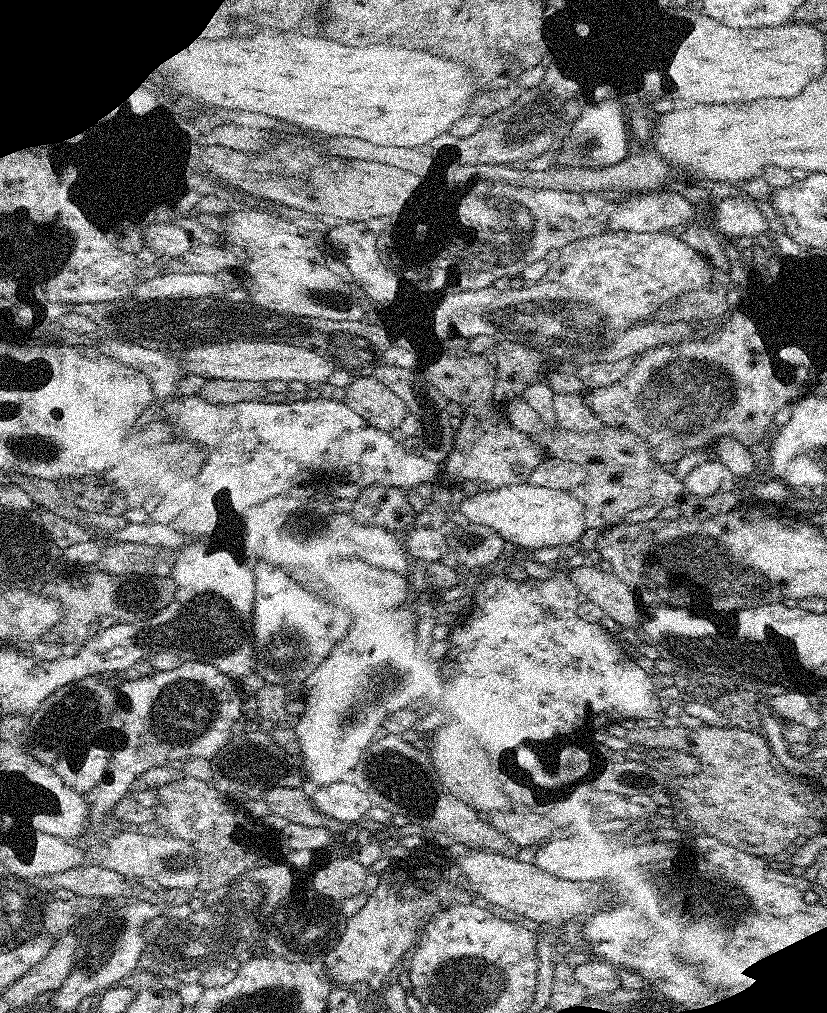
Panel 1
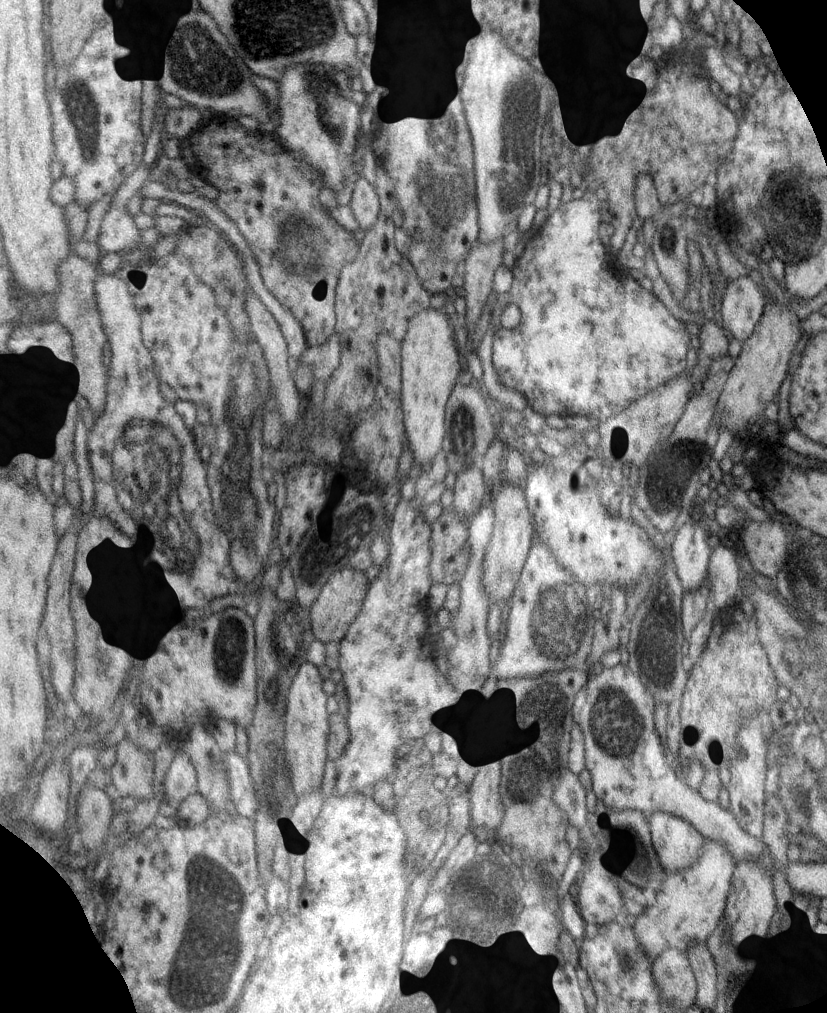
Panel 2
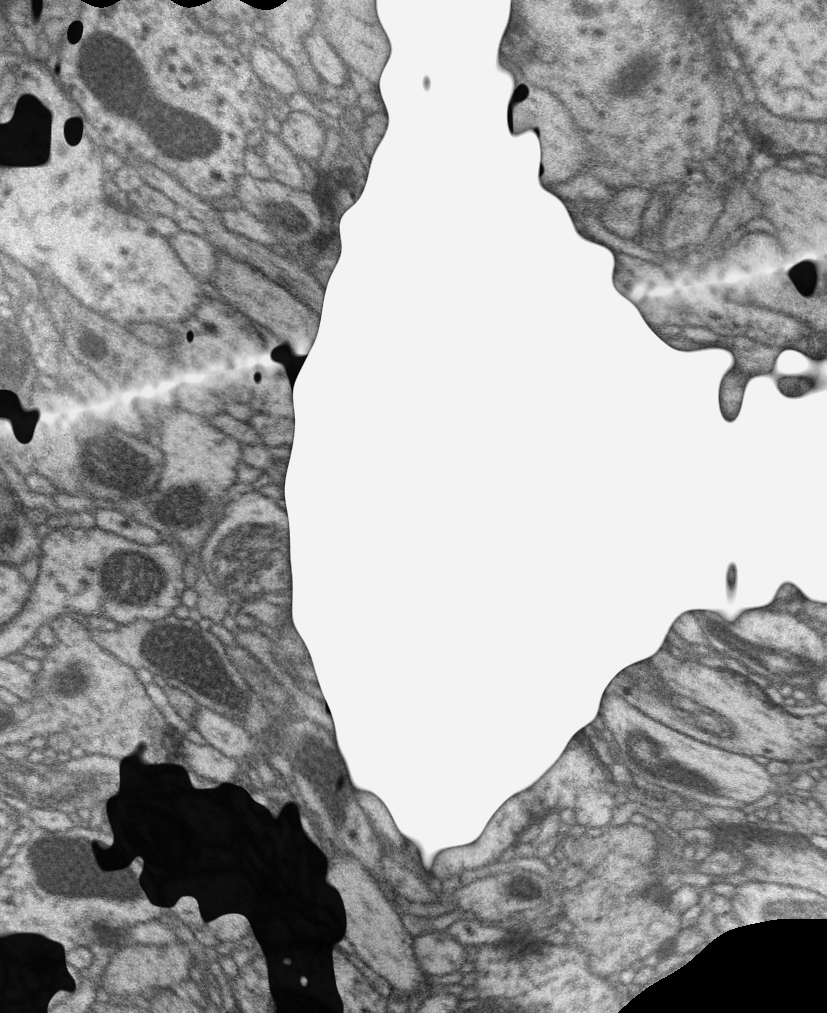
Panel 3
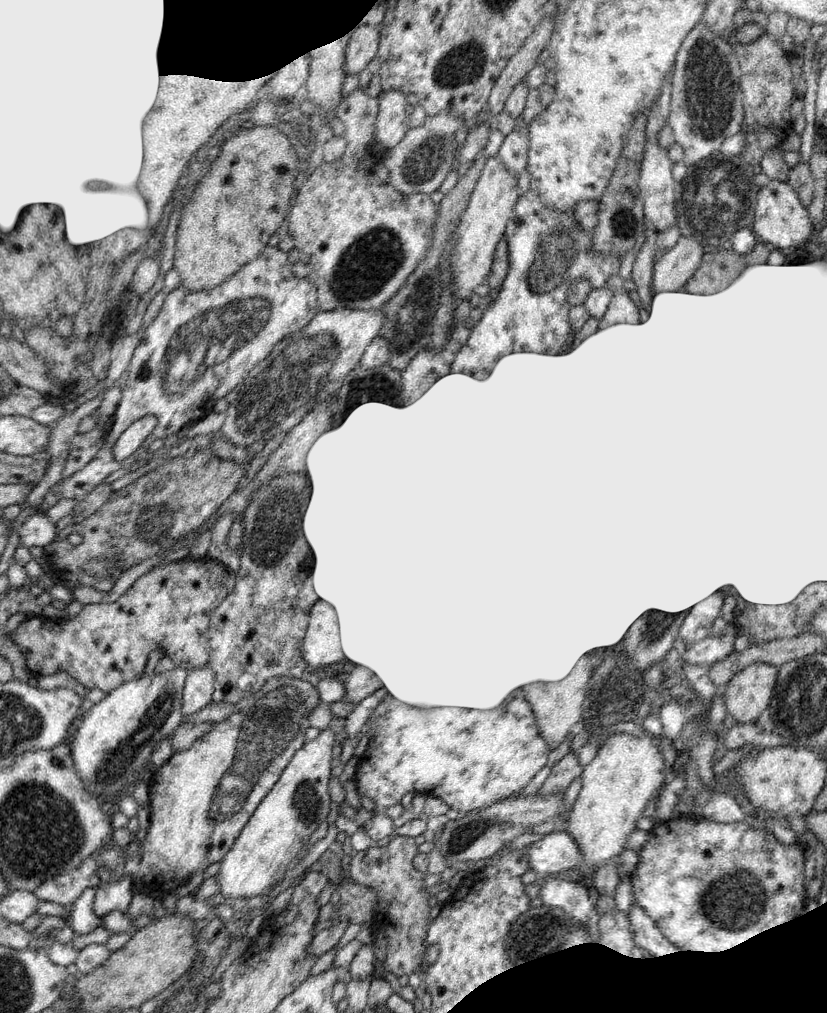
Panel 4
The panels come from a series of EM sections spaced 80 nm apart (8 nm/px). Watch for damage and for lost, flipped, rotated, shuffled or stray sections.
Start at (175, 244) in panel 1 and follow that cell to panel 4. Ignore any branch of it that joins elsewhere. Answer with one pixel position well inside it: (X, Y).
(392, 123)

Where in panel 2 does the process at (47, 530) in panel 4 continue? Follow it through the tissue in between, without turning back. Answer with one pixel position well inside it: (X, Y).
(118, 233)

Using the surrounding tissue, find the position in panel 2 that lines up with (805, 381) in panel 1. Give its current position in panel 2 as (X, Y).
(269, 138)

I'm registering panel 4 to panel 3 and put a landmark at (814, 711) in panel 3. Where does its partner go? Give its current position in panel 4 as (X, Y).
(114, 848)

